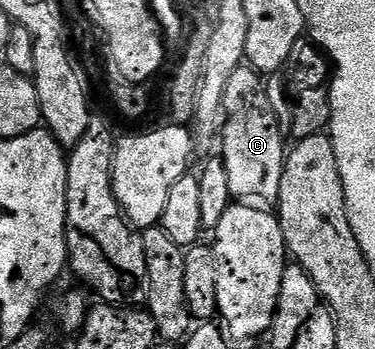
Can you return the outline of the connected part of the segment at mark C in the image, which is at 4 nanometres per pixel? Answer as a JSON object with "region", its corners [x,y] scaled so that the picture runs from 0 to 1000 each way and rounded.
{"region":[[[667,189],[621,201],[611,221],[611,235],[600,244],[595,295],[600,341],[589,381],[589,453],[600,464],[600,490],[611,496],[611,544],[619,564],[667,567],[680,579],[733,579],[741,576],[749,544],[760,378],[749,364],[747,335],[741,344],[723,312],[723,287],[712,278],[701,229],[704,221]]]}

